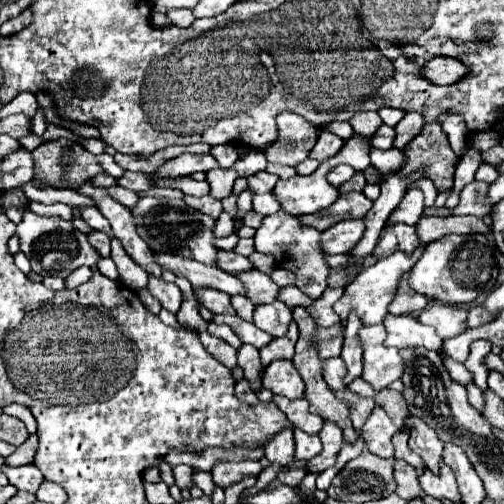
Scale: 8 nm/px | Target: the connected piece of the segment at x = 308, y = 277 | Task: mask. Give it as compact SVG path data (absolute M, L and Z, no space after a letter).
M277 211L273 215L263 217L261 227L255 231L255 249L263 253L271 253L277 259L279 267L285 267L289 271L295 271L297 281L295 285L307 293L311 299L319 299L323 291L327 289L327 277L329 277L329 263L325 259L325 251L321 249L321 231L313 227L301 227L297 217Z

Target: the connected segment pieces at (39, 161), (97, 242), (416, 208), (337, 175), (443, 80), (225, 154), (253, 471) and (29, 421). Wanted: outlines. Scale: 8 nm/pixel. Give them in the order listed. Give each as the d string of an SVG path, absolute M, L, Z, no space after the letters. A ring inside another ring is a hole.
M55 139L39 145L33 151L33 159L35 175L49 183L61 181L63 189L73 189L91 175L103 173L97 157L71 139Z
M89 231L89 235L87 235L87 239L89 239L89 243L99 251L99 255L101 257L109 257L111 255L111 245L109 245L109 237L105 235L105 233L99 233L99 231Z
M409 187L405 197L401 199L401 205L391 213L387 223L407 223L415 225L423 213L423 193L417 187Z
M337 165L335 169L331 169L329 173L327 173L327 181L331 183L331 185L341 185L341 183L345 183L345 181L349 181L351 177L353 177L353 167L351 165Z
M435 57L423 67L421 73L435 85L453 85L455 81L461 81L461 77L465 77L465 73L469 71L467 71L467 65L457 59Z
M217 145L211 147L211 155L217 159L219 167L227 169L237 161L237 147L235 145Z
M221 461L211 469L213 481L219 487L227 487L235 481L241 481L247 475L259 475L261 465L259 461L241 461L241 463L231 463L231 461Z
M9 405L9 407L3 407L3 413L9 413L9 415L21 419L25 423L25 427L27 427L29 433L35 433L37 431L35 417L31 415L31 411L27 407L23 407L23 405Z

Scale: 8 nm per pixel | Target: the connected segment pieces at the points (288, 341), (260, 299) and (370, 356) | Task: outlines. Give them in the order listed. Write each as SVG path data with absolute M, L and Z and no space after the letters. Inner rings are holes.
M293 321L289 325L289 331L287 331L287 337L277 337L275 341L271 341L265 349L261 349L261 363L263 367L267 367L271 361L275 359L293 359L293 349L295 349L295 343L299 339L299 329L297 329L297 323Z
M253 269L249 273L239 273L237 277L241 281L245 281L247 299L251 299L255 305L277 301L277 293L281 291L281 287L267 273L261 273L261 271Z
M371 325L359 331L363 345L363 379L371 383L377 391L389 387L393 381L401 379L405 371L405 361L399 355L399 349L385 347L385 327Z

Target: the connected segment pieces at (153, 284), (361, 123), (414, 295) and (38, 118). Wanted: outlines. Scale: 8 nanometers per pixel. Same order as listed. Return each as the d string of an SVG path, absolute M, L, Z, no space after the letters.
M149 275L149 283L147 283L147 289L151 291L151 295L163 305L163 309L171 311L171 313L177 313L179 307L181 307L181 289L175 285L175 283L167 283L159 277L153 277Z
M377 111L357 113L349 123L351 123L351 127L355 129L355 133L365 135L365 137L371 137L371 135L383 125L383 121L381 121L381 117L379 117Z
M405 273L405 277L401 277L397 295L393 299L393 303L389 305L389 313L393 315L409 315L409 313L417 313L423 311L427 307L429 299L417 291L413 291L409 287L409 275Z
M39 109L37 113L35 113L35 116L33 117L31 121L31 129L32 133L35 135L42 136L47 128L47 122L45 120L45 113Z

